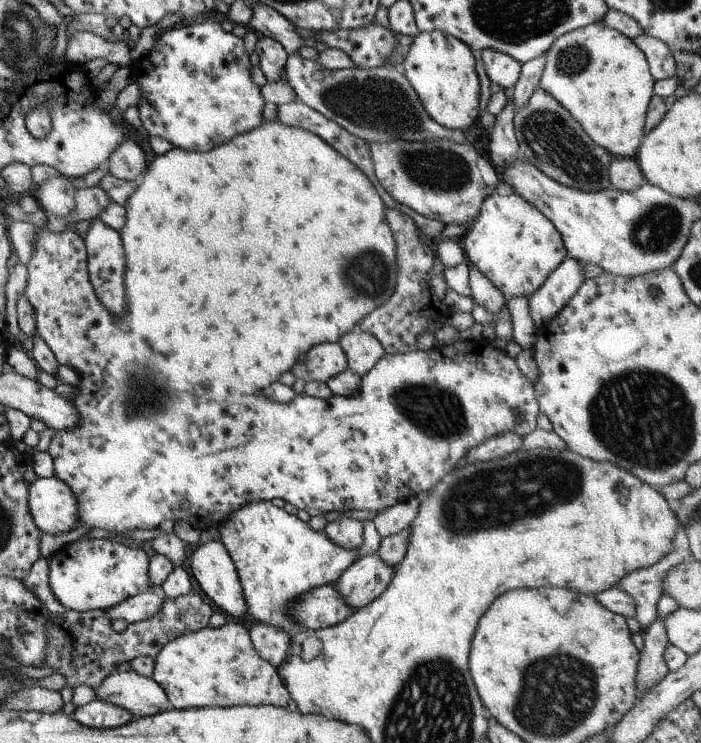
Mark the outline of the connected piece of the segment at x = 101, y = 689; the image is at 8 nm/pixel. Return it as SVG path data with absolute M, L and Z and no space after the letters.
M133 670L109 673L95 690L95 698L125 709L133 718L151 716L169 708L163 689Z

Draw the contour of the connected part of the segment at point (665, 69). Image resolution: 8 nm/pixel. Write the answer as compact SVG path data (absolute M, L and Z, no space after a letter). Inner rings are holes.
M643 32L632 38L632 41L645 55L649 72L654 81L674 76L676 66L674 65L672 52L665 43Z

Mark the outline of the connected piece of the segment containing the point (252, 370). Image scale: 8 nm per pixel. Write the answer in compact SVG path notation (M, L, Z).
M263 121L254 129L237 135L231 140L225 141L207 152L186 151L173 147L163 155L157 155L150 162L145 172L139 178L140 183L135 192L129 196L124 204L125 224L119 232L119 238L123 250L125 250L125 274L123 274L123 284L125 284L125 298L127 302L123 302L123 312L127 310L131 322L129 322L129 332L131 332L131 348L133 348L133 334L139 334L141 338L145 338L145 344L155 351L165 351L165 358L169 364L173 364L173 368L181 368L181 376L193 382L199 382L201 386L209 388L217 398L225 398L229 394L259 394L259 390L263 390L265 386L269 386L271 382L278 380L279 374L287 372L293 364L295 364L301 356L305 354L312 346L321 343L337 343L340 336L347 334L349 331L356 329L358 322L369 314L376 306L381 306L391 295L395 288L398 266L396 265L396 244L388 227L384 211L386 206L383 204L382 198L377 194L378 186L371 184L369 180L356 166L353 166L341 153L331 148L326 142L323 142L316 134L310 133L308 130L284 125L282 122Z

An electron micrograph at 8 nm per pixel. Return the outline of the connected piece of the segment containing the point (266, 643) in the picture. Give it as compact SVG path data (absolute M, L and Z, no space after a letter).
M256 622L248 630L248 635L257 654L275 668L286 659L290 635L283 629L269 623Z

